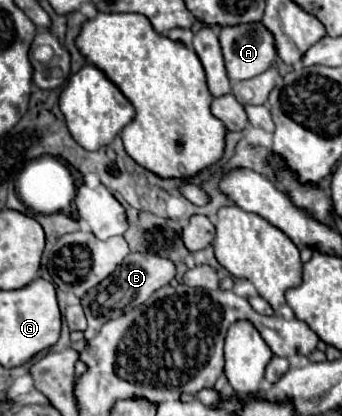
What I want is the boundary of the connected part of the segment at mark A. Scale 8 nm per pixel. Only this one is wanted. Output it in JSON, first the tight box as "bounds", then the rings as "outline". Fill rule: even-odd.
{"bounds":[219,22,275,80],"outline":[[[261,22],[225,26],[219,32],[219,42],[231,80],[249,80],[275,64],[275,40]]]}

